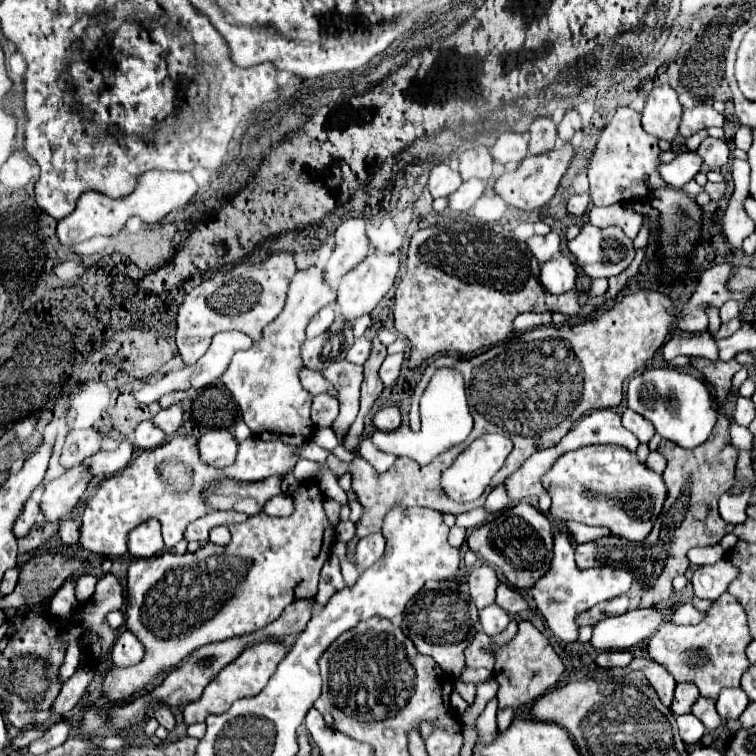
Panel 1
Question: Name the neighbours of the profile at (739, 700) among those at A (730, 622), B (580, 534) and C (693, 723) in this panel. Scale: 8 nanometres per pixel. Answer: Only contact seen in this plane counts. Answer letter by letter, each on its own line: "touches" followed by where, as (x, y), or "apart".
A: touches (725, 688)
B: apart
C: apart

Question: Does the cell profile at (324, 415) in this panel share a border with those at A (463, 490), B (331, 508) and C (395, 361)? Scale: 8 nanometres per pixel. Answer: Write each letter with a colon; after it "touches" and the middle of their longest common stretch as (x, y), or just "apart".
A: apart
B: apart
C: apart

